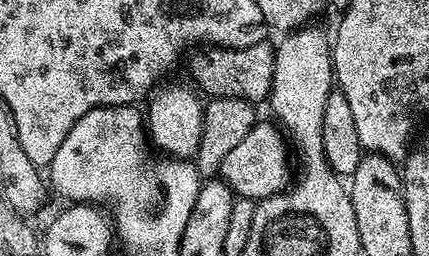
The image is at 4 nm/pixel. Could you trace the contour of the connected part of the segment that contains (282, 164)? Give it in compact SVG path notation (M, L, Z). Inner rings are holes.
M258 122L242 138L241 144L231 154L226 154L218 173L219 179L232 187L237 197L257 202L284 191L293 179L294 171L288 165L290 144L283 131L275 123Z

